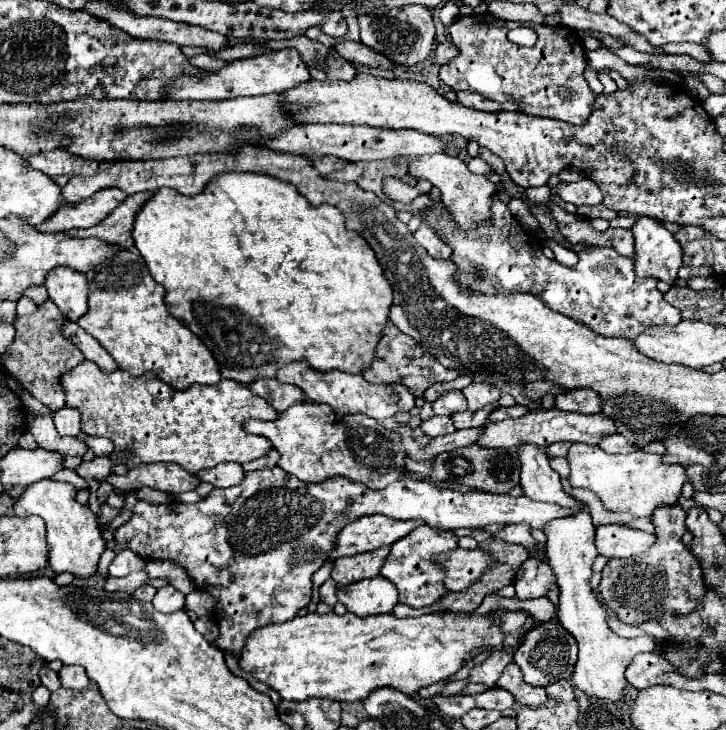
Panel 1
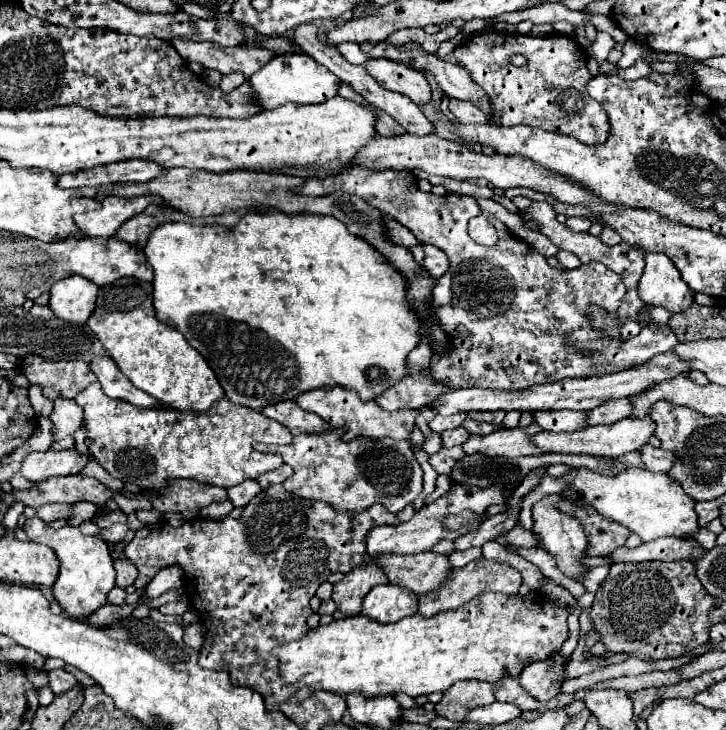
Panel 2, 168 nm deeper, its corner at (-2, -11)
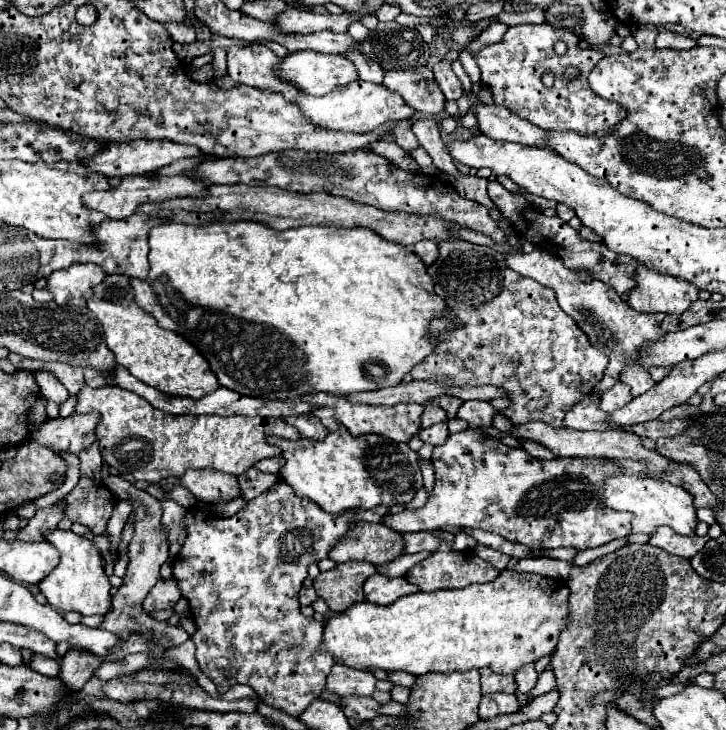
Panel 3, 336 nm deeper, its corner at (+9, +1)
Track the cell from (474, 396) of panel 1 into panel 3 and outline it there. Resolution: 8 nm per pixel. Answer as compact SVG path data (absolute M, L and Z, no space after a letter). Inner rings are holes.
M468 400L460 406L456 418L466 420L470 424L470 428L490 428L492 420L494 420L496 410L492 408L490 402L484 400Z

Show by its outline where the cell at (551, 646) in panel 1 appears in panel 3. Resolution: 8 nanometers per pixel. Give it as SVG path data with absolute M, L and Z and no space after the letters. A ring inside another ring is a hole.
M534 664L520 668L514 676L516 676L516 686L520 694L530 694L530 690L536 686L536 680L538 680L538 672L534 670Z

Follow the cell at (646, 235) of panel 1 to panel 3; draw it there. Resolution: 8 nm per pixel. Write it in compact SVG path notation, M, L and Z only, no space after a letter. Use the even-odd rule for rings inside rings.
M640 264L636 270L636 288L630 292L628 306L642 314L664 312L680 316L698 300L698 292L700 290L686 280L664 276Z

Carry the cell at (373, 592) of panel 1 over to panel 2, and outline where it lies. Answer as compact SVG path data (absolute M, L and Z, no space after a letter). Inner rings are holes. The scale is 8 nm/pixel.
M395 584L375 586L365 598L361 606L361 616L379 622L399 622L401 618L413 616L417 612L417 594L409 588L399 588Z

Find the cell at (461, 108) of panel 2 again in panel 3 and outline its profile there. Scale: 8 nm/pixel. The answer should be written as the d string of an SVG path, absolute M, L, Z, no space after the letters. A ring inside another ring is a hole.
M440 60L438 64L434 64L432 72L436 76L436 82L440 84L444 96L448 100L458 100L462 96L462 82L458 80L458 76L454 74L450 60Z

